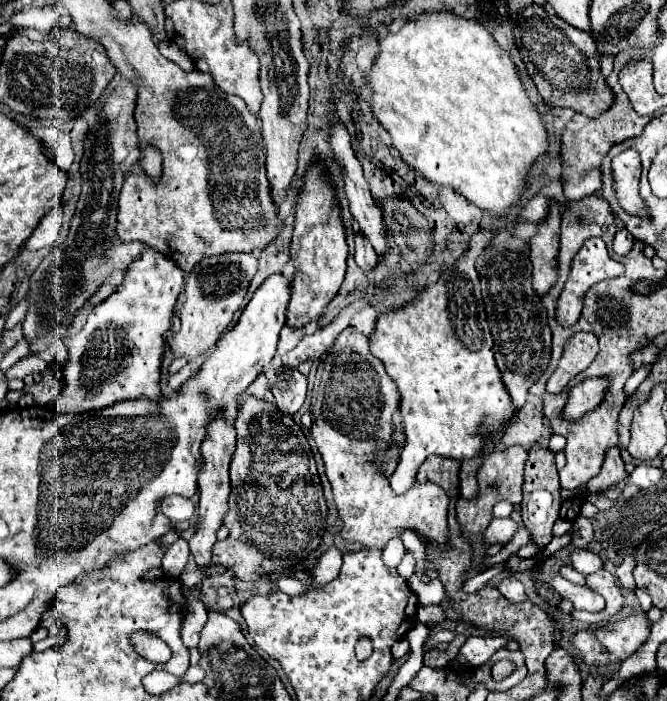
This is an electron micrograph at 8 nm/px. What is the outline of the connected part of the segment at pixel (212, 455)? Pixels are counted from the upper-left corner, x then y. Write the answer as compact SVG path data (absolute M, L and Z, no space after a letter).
M222 411L216 419L212 419L206 427L206 437L202 441L202 469L198 475L198 487L200 487L200 509L198 509L198 525L200 529L196 535L190 539L190 553L194 555L196 563L200 569L210 565L210 555L212 555L212 545L216 543L216 531L222 525L222 517L228 507L228 493L230 493L230 477L228 477L228 467L230 459L234 453L234 443L236 443L236 431L234 427L228 425L226 413Z

